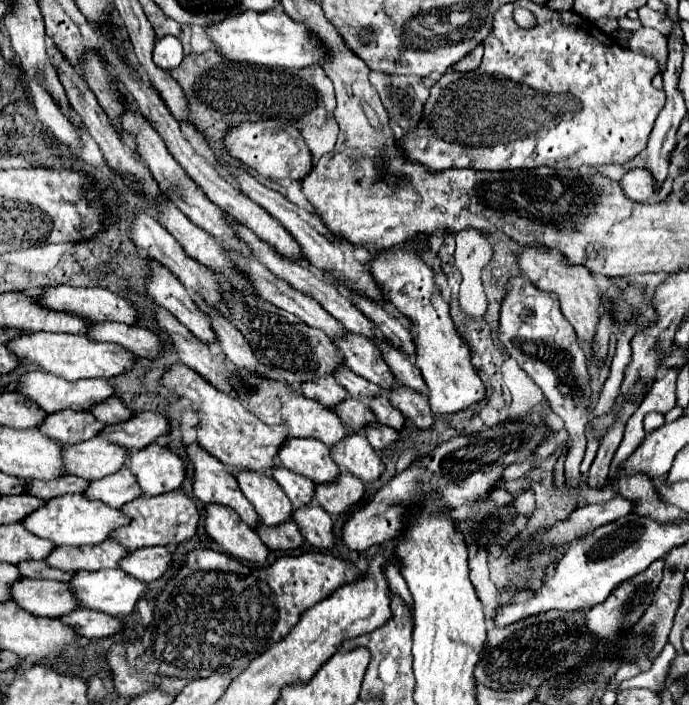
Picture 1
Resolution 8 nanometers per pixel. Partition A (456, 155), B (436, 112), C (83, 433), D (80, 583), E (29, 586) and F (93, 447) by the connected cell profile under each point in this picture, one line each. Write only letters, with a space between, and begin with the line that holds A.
A B
C
D
E
F

